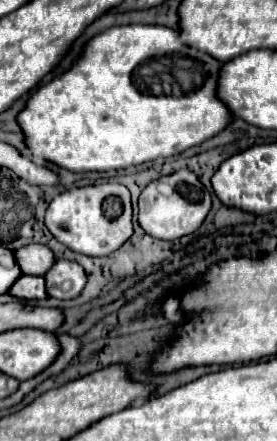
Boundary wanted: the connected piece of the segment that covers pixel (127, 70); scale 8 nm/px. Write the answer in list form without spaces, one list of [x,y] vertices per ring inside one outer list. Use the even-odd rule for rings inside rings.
[[[135,24],[133,26],[113,26],[113,28],[93,36],[89,42],[85,42],[79,58],[73,62],[73,66],[67,72],[51,78],[49,82],[45,82],[43,86],[39,86],[33,92],[33,96],[27,100],[27,106],[19,112],[17,124],[21,126],[21,130],[25,134],[25,146],[31,150],[31,154],[37,160],[53,162],[59,168],[65,168],[65,170],[71,170],[71,172],[119,170],[119,168],[129,168],[129,166],[143,164],[143,162],[149,162],[149,160],[155,160],[155,158],[173,156],[173,154],[179,154],[179,152],[183,152],[183,150],[187,150],[187,148],[191,148],[195,144],[205,142],[207,138],[215,136],[219,130],[223,130],[229,124],[231,114],[229,114],[227,106],[221,100],[217,100],[217,94],[215,94],[219,68],[221,68],[221,62],[217,62],[215,58],[211,58],[205,52],[199,52],[199,50],[189,48],[187,44],[183,44],[181,34],[177,30],[171,30],[171,28],[165,28],[165,26],[143,26],[143,24],[137,24],[137,26]]]

